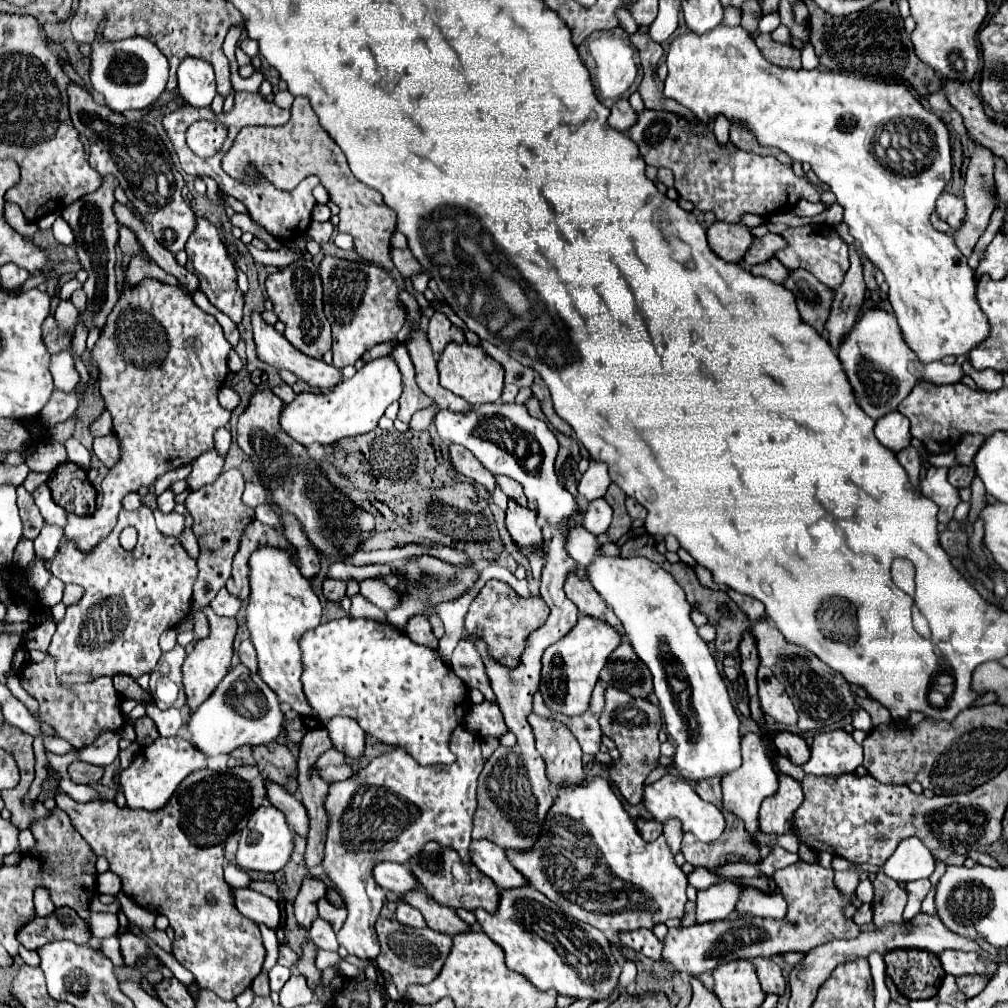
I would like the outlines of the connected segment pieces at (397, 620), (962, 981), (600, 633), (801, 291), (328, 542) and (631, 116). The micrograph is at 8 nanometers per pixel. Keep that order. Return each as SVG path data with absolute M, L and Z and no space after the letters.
M428 554L406 560L404 566L394 570L394 574L400 578L400 586L396 590L400 602L398 602L396 608L390 610L390 622L400 626L400 628L406 628L406 622L410 618L422 614L422 616L428 618L436 638L442 638L446 630L444 630L444 624L442 624L442 620L440 620L440 616L434 608L444 604L444 602L452 602L452 600L460 598L478 582L478 568L474 564L454 566L454 564L448 564L448 562L434 558L434 556L428 556Z
M964 974L956 978L956 984L968 998L972 998L988 984L988 978L982 978L980 974Z
M580 616L578 624L556 644L552 644L542 656L542 682L538 692L546 694L546 706L554 710L554 704L562 704L562 714L578 716L590 706L590 694L604 668L610 652L620 644L620 634L606 622L598 622L590 616Z
M792 270L784 286L796 296L802 320L812 328L816 328L818 332L824 332L824 324L830 316L832 290L822 282L818 282L818 278L814 278L806 270Z
M254 390L246 410L238 418L238 446L250 456L254 472L272 500L300 520L306 536L324 556L334 556L336 560L350 556L356 546L362 544L360 532L374 530L374 516L358 510L344 494L334 490L322 474L318 474L316 462L308 456L306 448L280 428L278 416L282 408L284 402L270 390Z
M626 98L618 100L614 106L612 106L612 112L608 116L608 124L620 132L626 132L632 124L636 122L636 112L632 110L630 102Z

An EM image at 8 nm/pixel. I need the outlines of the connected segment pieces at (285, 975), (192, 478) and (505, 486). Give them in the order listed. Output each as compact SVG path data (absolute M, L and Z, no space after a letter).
M276 964L270 972L268 972L268 978L270 978L270 990L272 992L280 992L280 988L288 982L290 978L290 968L284 968L280 964Z
M210 450L210 452L206 452L204 456L196 458L196 460L192 462L192 472L190 472L190 476L186 478L188 490L190 490L190 492L196 492L196 490L200 490L202 486L206 486L206 484L210 484L212 480L216 480L218 474L222 472L222 466L224 466L224 458L220 458L214 450Z
M496 476L496 482L498 482L498 488L508 496L508 498L514 498L518 504L526 506L526 496L522 492L522 486L520 482L508 478L508 476Z

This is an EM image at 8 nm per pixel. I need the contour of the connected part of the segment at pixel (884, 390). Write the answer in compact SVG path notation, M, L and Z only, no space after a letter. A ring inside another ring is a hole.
M874 308L864 312L852 332L846 334L846 338L840 344L838 358L844 366L844 372L848 376L848 382L856 394L858 406L862 410L878 420L888 412L894 412L898 404L910 394L910 390L918 382L930 382L930 384L956 384L964 374L958 364L922 364L918 356L902 342L902 332L898 330L898 322L892 314L884 312L882 308ZM868 372L868 376L864 376Z

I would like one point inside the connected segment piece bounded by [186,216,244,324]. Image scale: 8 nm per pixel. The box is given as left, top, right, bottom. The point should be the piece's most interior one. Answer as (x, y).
(207, 258)

